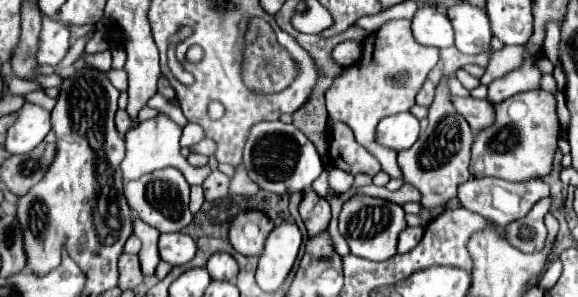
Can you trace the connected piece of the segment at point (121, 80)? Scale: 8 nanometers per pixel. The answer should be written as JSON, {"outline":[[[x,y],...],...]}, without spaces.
{"outline":[[[111,69],[111,71],[107,71],[105,73],[107,77],[109,77],[109,81],[119,89],[119,91],[127,91],[128,88],[128,80],[127,73],[121,69],[121,71],[115,71],[115,69]]]}

